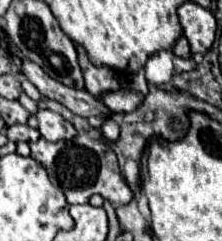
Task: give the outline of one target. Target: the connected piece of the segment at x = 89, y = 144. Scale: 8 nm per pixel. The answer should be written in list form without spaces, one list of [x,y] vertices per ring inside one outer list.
[[[79,133],[73,141],[45,141],[43,137],[37,143],[29,143],[31,147],[31,157],[37,159],[47,167],[47,173],[55,185],[61,185],[67,201],[71,205],[77,203],[87,203],[91,195],[99,193],[103,199],[111,203],[125,205],[133,199],[133,191],[119,173],[117,157],[113,149],[105,141],[97,141],[87,137],[85,133]]]

